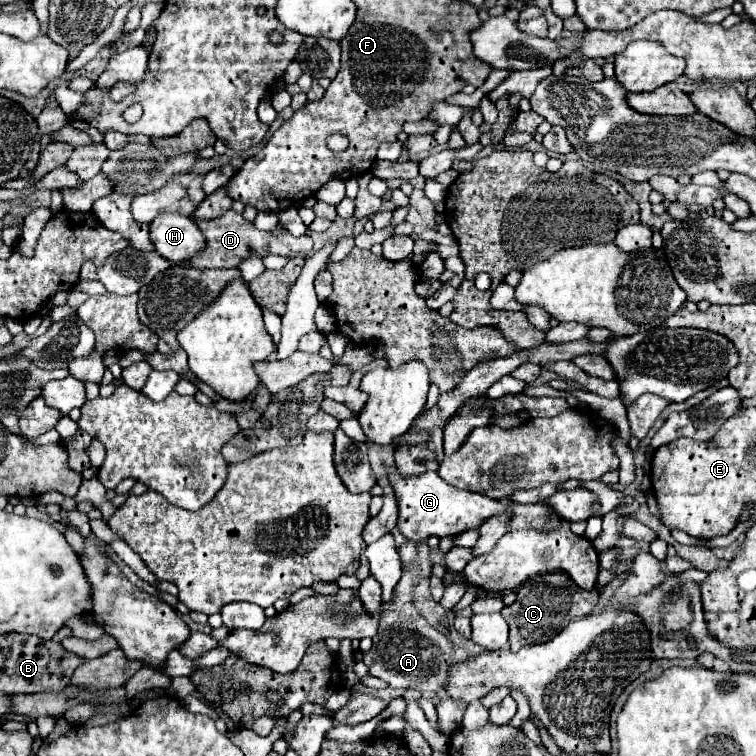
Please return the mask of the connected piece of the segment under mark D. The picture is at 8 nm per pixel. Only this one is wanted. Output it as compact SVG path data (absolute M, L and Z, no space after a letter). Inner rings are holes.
M228 210L216 220L194 220L194 222L198 224L200 232L204 234L206 246L192 260L182 260L180 264L172 264L172 266L182 266L182 268L188 268L188 266L190 268L238 268L250 256L260 256L260 258L264 258L268 254L294 256L298 252L310 252L312 250L312 238L308 234L292 236L290 232L282 232L282 234L262 232L236 210Z

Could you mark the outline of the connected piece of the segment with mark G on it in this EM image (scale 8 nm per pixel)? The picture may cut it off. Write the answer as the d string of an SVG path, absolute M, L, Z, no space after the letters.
M394 470L388 476L400 508L398 530L404 538L414 542L422 542L430 534L436 534L440 538L462 534L470 528L478 528L484 520L494 516L494 512L502 512L502 500L490 500L478 492L460 490L452 484L446 484L446 480L442 480L438 472L432 470L418 476L404 476L398 470Z

